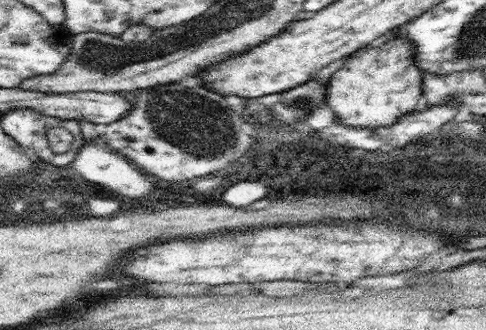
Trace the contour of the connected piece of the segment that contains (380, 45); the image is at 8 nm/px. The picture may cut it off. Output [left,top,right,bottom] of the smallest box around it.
[328,36,427,128]

